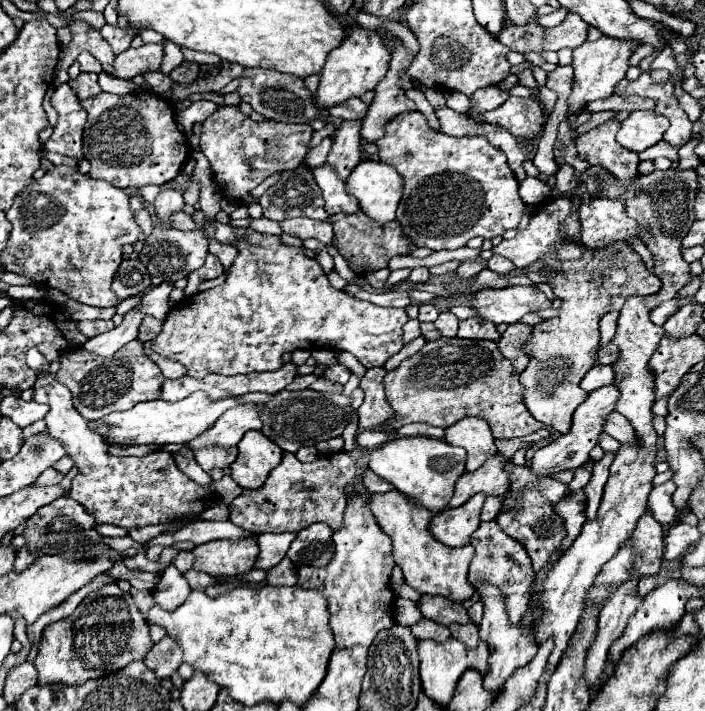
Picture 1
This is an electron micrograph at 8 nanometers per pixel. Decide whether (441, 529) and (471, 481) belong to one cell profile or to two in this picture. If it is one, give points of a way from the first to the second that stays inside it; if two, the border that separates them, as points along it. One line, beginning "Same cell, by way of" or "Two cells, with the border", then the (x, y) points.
Two cells, with the border (449, 507), (459, 508), (468, 500), (471, 500), (472, 496), (475, 496), (479, 493), (484, 493), (487, 497)

